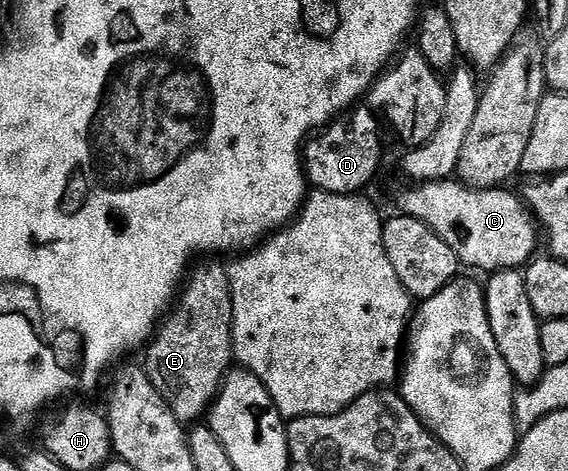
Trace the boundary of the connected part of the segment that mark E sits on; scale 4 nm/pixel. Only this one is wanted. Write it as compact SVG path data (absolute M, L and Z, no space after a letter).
M201 263L188 272L171 310L158 322L157 330L144 348L143 366L151 385L163 397L167 409L183 425L193 425L208 416L225 376L234 366L233 357L233 298L229 284L229 269L221 263Z

